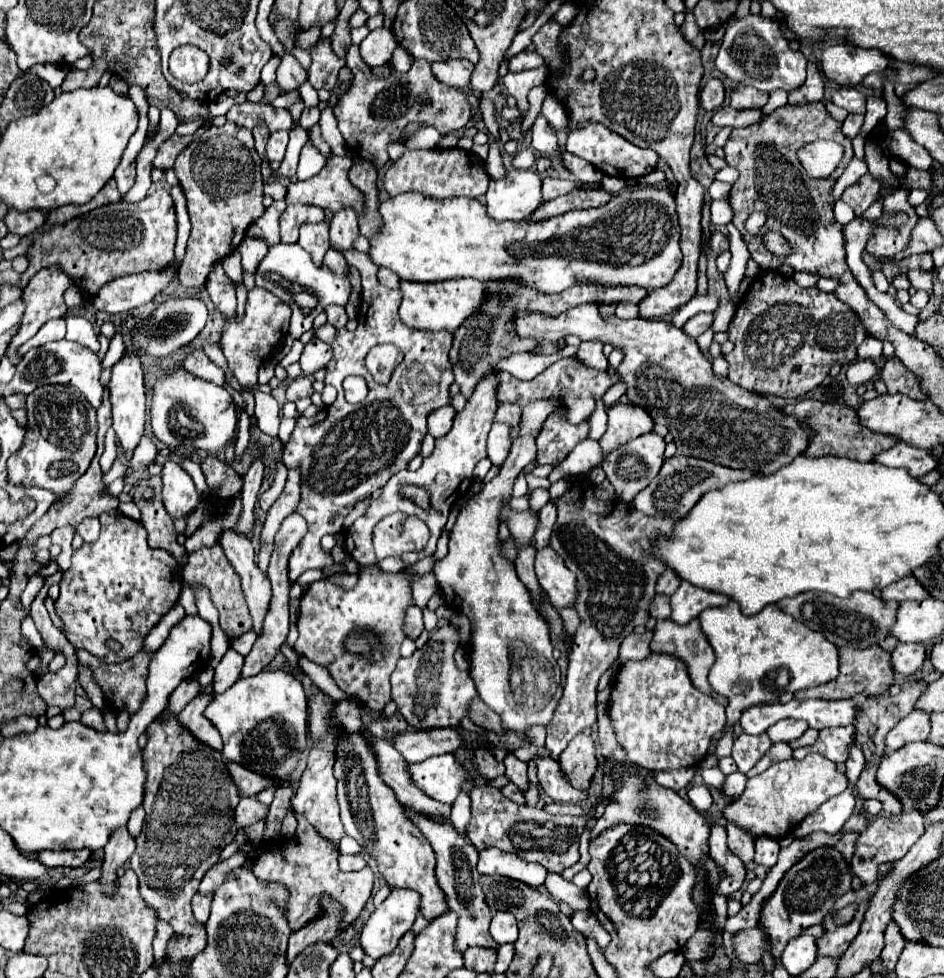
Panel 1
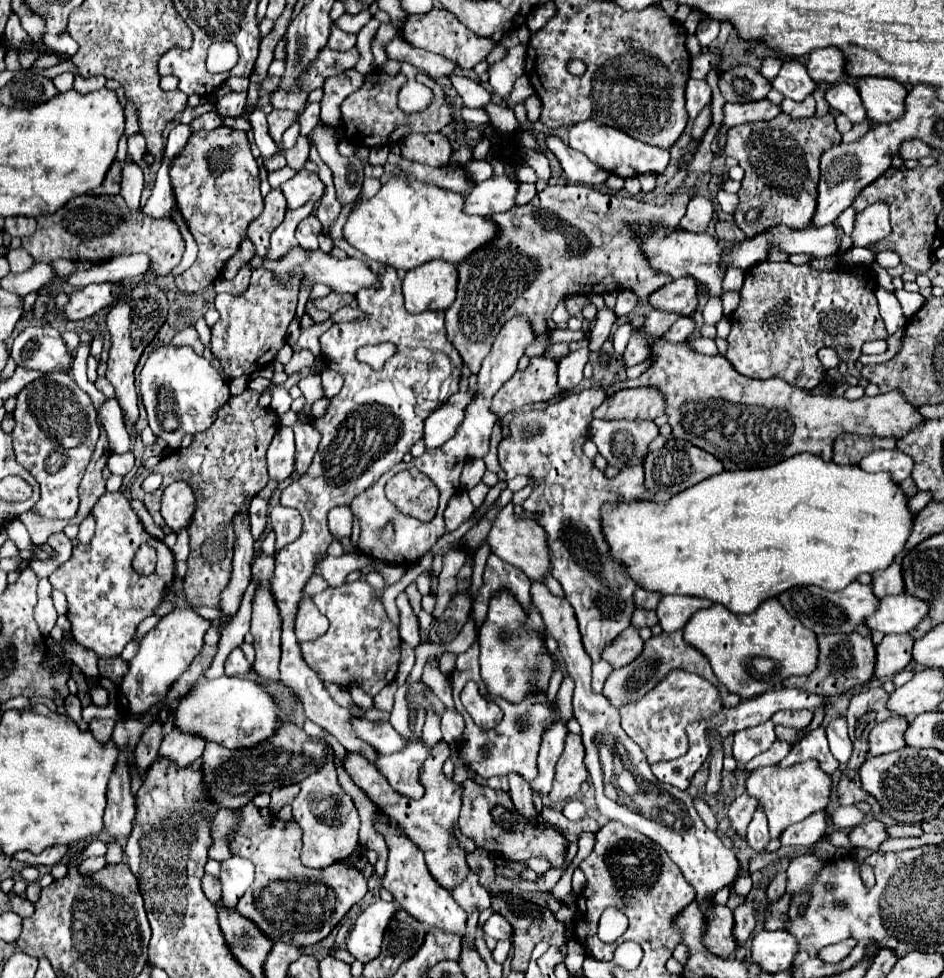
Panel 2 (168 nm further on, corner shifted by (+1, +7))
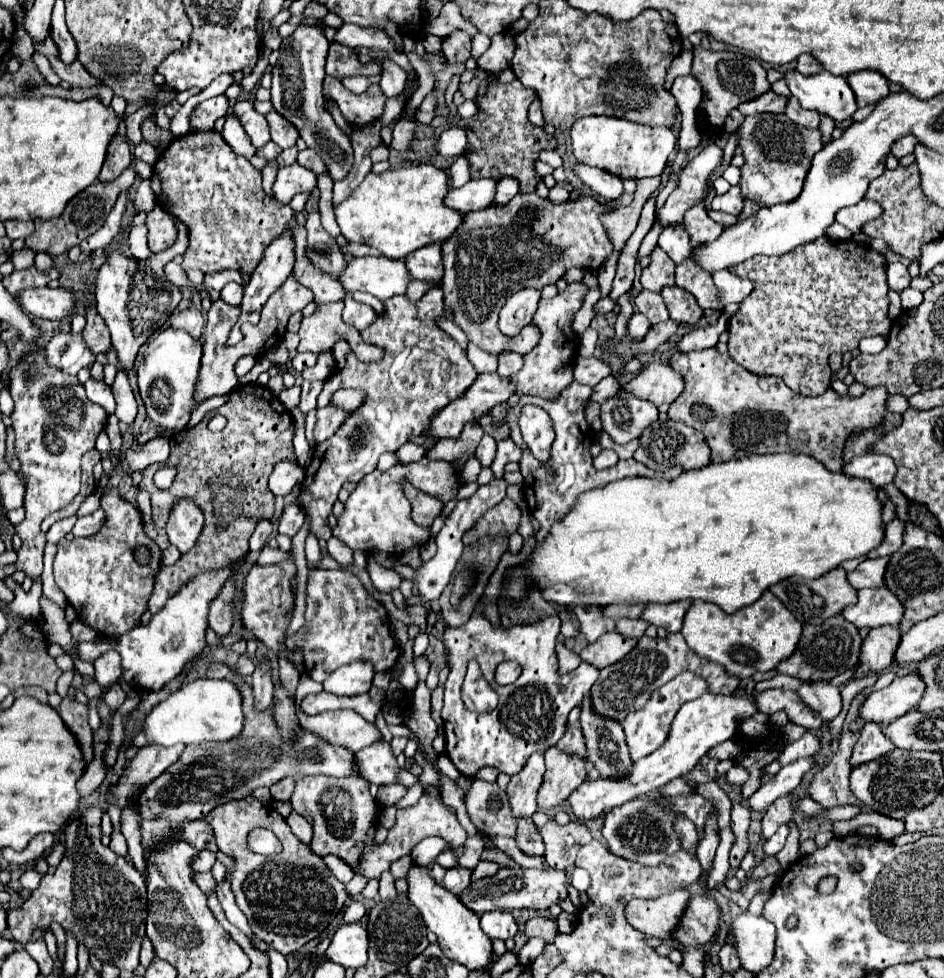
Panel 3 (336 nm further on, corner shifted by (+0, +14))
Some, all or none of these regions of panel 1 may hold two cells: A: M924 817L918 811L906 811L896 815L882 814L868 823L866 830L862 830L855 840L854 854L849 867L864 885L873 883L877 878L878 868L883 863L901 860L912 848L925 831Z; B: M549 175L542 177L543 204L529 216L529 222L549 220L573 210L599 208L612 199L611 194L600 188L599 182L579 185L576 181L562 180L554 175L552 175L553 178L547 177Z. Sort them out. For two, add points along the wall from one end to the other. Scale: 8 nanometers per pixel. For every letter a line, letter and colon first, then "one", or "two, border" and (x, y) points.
A: one
B: two, border (599, 188), (579, 185), (568, 193), (558, 195), (543, 202)

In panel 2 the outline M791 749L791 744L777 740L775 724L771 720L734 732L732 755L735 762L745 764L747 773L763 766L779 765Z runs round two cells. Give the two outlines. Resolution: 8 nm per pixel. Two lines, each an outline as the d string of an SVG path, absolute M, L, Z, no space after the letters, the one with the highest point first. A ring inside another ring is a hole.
M767 721L755 727L734 732L732 755L735 762L747 764L756 755L760 755L777 740L775 724Z
M775 740L769 749L763 751L763 753L760 753L760 755L753 757L751 761L748 761L748 763L745 764L745 770L748 773L763 766L774 764L779 765L780 761L783 760L784 757L787 757L791 749L791 744L782 740Z

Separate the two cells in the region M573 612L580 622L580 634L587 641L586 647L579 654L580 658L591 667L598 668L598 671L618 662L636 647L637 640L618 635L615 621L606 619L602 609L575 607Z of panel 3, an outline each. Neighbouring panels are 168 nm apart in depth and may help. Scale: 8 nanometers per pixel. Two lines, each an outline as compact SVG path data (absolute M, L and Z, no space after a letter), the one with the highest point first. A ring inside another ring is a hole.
M575 607L573 612L576 613L575 615L580 622L580 634L586 638L587 643L596 642L603 634L615 631L615 621L606 619L600 608Z
M610 631L603 634L596 642L587 643L579 655L583 662L598 668L599 671L624 658L636 647L636 643L635 639L627 639L618 635L616 631Z

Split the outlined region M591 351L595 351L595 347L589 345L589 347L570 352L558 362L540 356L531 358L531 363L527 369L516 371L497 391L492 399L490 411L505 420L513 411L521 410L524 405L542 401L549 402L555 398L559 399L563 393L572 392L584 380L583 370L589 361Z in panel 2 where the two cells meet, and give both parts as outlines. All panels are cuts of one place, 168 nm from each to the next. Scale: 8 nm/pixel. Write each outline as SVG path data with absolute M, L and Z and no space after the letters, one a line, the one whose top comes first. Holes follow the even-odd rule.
M589 345L589 347L570 352L558 361L557 386L562 393L572 392L584 380L583 370L589 361L591 351L595 351L595 347Z
M545 357L531 358L529 367L516 371L494 395L490 411L502 420L524 405L549 402L563 395L557 386L558 362Z

